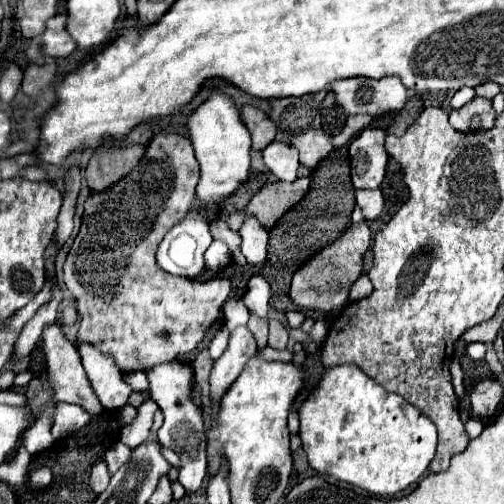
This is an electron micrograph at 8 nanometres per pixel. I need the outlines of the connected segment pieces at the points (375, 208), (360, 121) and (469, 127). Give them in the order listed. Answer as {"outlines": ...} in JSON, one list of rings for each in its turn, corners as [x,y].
{"outlines":[[[[363,189],[357,191],[357,205],[363,209],[363,219],[371,221],[383,211],[383,195],[379,189]]],[[[369,115],[349,117],[347,123],[345,123],[345,127],[343,127],[343,131],[341,131],[339,135],[333,137],[333,147],[335,147],[335,149],[343,147],[343,145],[349,143],[349,141],[351,141],[351,139],[361,131],[361,129],[365,129],[369,123],[371,123],[371,117],[369,117]]],[[[475,97],[469,105],[461,109],[453,109],[449,115],[449,123],[453,129],[461,133],[483,133],[493,127],[497,113],[493,111],[493,105],[489,99]]]]}

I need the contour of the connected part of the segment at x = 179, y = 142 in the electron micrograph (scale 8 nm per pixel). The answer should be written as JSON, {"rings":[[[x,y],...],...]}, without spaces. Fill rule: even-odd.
{"rings":[[[159,133],[149,143],[143,161],[127,177],[103,193],[93,193],[85,203],[83,225],[65,259],[63,279],[67,289],[75,295],[81,313],[77,339],[93,343],[103,353],[111,353],[121,371],[145,371],[145,367],[155,363],[191,353],[219,317],[219,311],[232,291],[229,278],[216,277],[199,282],[163,273],[155,267],[155,249],[165,233],[189,213],[197,181],[199,165],[191,141],[183,135]]]}

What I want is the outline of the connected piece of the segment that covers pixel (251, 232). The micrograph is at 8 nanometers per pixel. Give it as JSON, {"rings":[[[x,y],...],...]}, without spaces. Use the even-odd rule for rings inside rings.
{"rings":[[[247,219],[243,223],[243,229],[239,229],[239,235],[243,239],[241,253],[245,255],[247,263],[253,267],[263,267],[267,263],[267,241],[269,233],[261,227],[257,219]]]}

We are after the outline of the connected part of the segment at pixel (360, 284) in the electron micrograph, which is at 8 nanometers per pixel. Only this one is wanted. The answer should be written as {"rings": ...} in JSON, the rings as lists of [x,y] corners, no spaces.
{"rings":[[[361,275],[361,277],[353,283],[353,287],[351,287],[351,299],[357,301],[357,299],[361,299],[361,297],[367,297],[371,291],[373,291],[373,287],[371,287],[369,277],[367,277],[367,275]]]}

